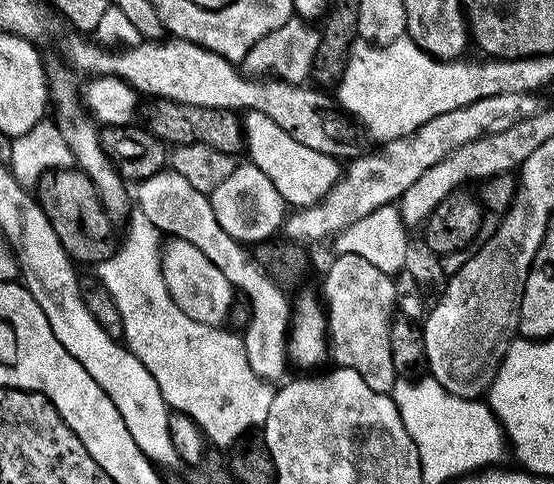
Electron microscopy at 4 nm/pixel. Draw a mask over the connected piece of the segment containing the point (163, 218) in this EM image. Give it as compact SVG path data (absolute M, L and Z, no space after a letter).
M162 170L156 172L151 178L140 181L135 188L135 204L136 207L146 216L150 222L162 233L168 234L170 237L186 240L195 246L199 246L199 250L203 250L203 254L207 254L207 258L211 258L211 262L215 262L215 266L219 266L219 270L223 273L223 278L227 278L227 282L233 285L238 293L249 297L249 306L251 315L247 327L243 332L245 341L245 349L247 350L247 358L251 362L251 370L255 370L255 374L266 382L282 381L284 374L289 367L288 359L288 331L292 325L292 303L288 302L288 295L275 284L272 275L268 271L261 269L261 264L252 256L250 249L246 245L240 243L235 238L231 238L219 226L219 222L215 218L215 210L211 206L209 196L204 192L195 190L195 186L190 186L188 182L180 174L175 174L171 170Z

